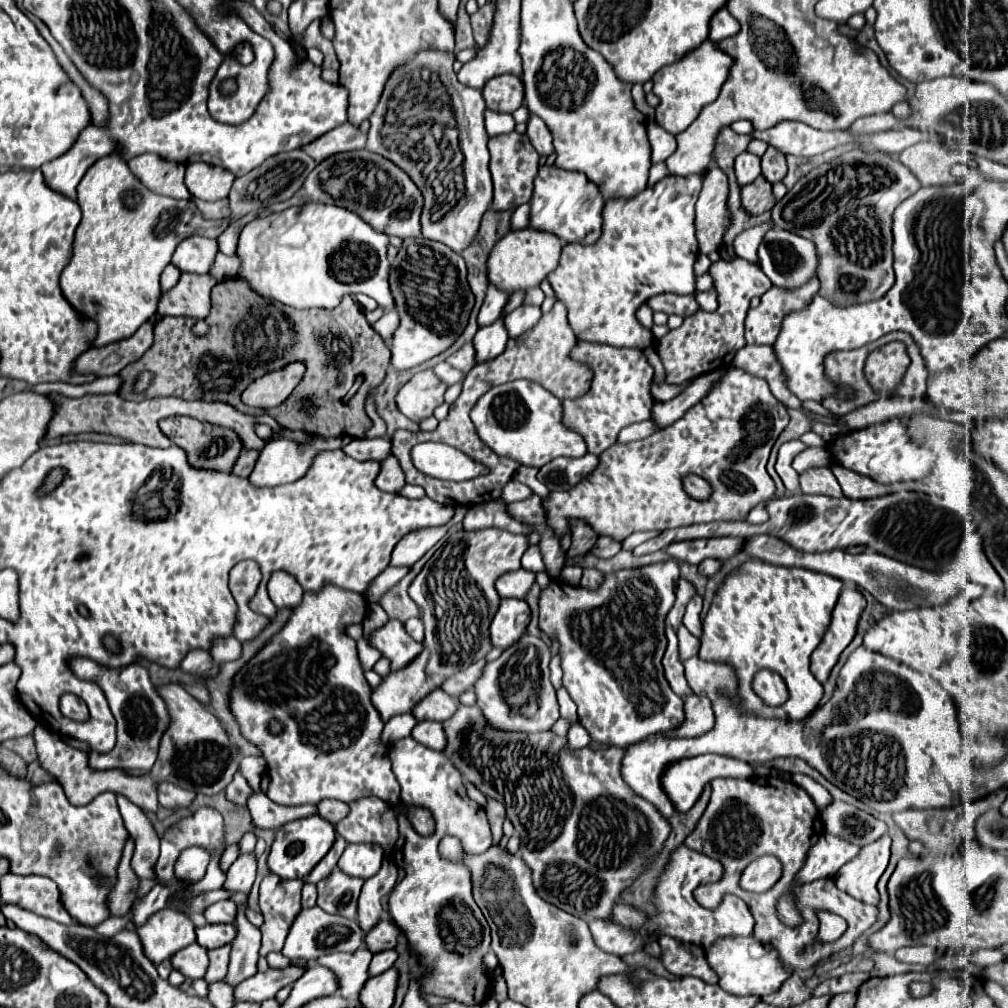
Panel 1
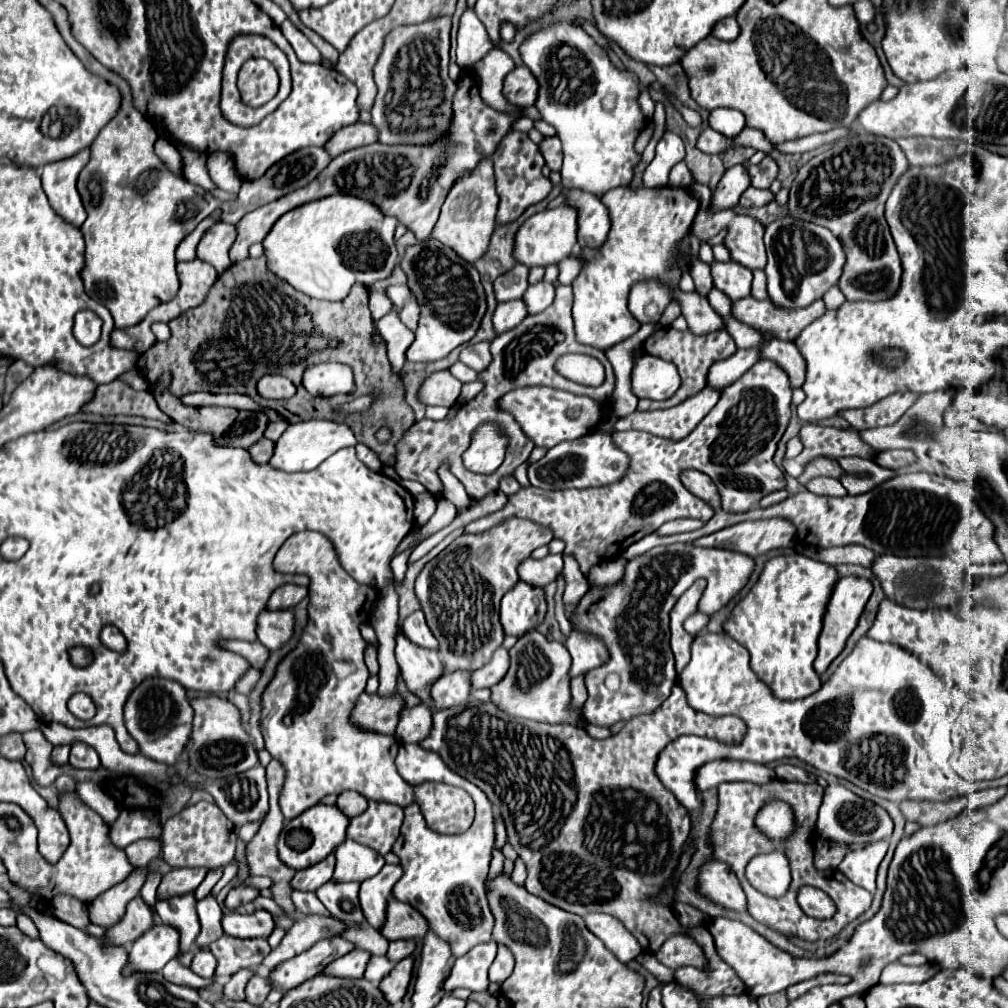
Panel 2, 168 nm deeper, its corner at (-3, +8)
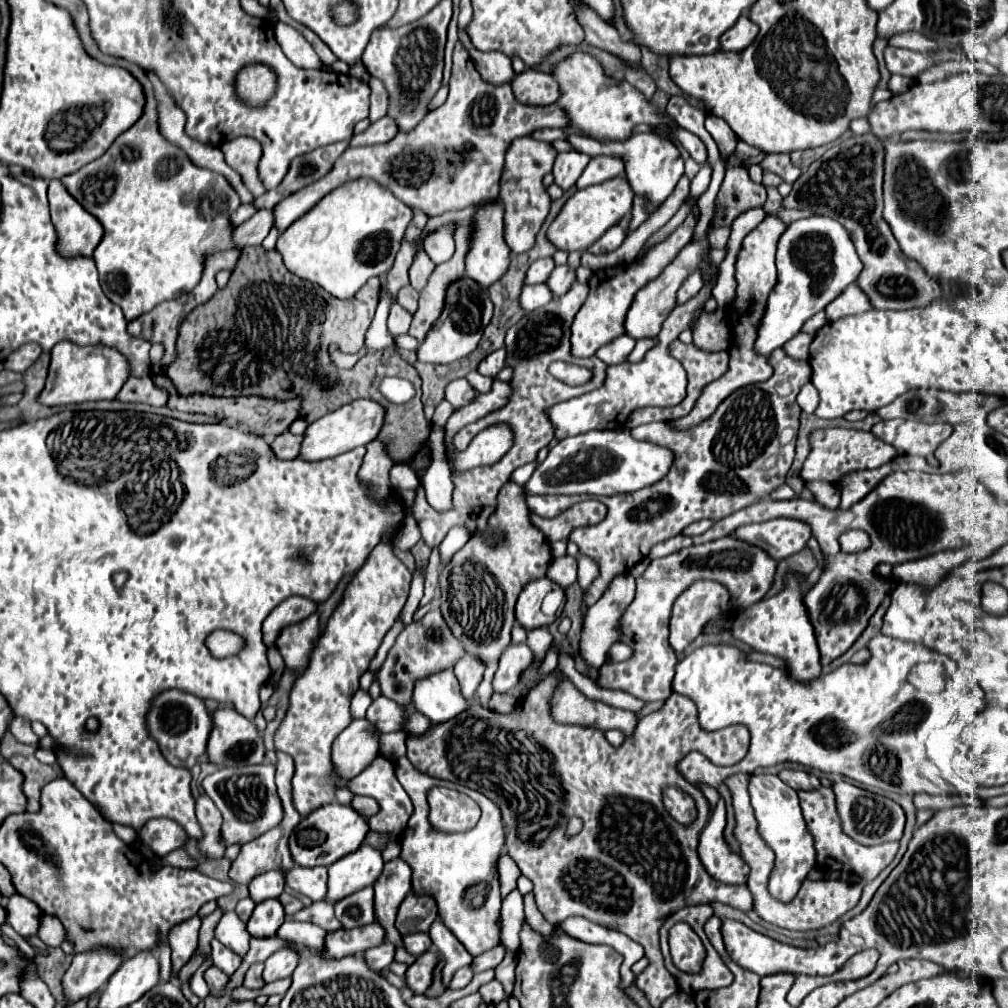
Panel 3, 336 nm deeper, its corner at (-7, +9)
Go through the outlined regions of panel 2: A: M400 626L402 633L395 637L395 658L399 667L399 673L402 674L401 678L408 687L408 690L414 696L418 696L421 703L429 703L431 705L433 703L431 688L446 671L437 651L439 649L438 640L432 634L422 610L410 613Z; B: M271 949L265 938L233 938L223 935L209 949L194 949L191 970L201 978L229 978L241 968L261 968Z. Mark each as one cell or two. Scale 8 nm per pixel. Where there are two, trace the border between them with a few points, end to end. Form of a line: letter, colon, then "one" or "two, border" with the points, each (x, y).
A: two, border (402, 632), (415, 645), (436, 650)
B: two, border (209, 949), (216, 960), (215, 976)

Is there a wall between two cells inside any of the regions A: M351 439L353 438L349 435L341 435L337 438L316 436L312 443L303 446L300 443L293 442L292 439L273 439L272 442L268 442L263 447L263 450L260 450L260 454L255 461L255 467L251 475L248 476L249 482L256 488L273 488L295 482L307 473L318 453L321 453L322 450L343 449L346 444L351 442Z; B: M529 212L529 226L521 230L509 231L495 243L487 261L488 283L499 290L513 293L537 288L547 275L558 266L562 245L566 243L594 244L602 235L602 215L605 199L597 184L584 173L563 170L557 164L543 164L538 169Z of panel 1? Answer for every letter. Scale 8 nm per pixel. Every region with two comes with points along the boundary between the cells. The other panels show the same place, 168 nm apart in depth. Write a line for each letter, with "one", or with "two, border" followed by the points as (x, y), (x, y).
A: one
B: two, border (526, 228), (548, 231), (557, 237), (562, 244)

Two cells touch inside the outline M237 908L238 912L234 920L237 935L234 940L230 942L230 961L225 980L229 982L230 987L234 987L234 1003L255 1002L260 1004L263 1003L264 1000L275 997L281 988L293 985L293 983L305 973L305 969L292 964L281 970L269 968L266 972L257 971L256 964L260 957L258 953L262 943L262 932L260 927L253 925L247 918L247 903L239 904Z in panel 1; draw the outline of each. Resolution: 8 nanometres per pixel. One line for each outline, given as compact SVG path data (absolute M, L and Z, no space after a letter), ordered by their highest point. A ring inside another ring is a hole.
M237 905L238 912L234 920L237 935L230 942L230 961L225 980L229 982L230 987L235 987L247 978L256 974L256 964L258 962L259 949L262 943L262 932L260 927L251 923L247 918L246 910L248 905Z
M294 964L281 970L269 968L266 972L258 971L253 977L241 981L234 987L234 1003L263 1003L264 1000L275 997L281 988L293 985L304 973L303 967Z

